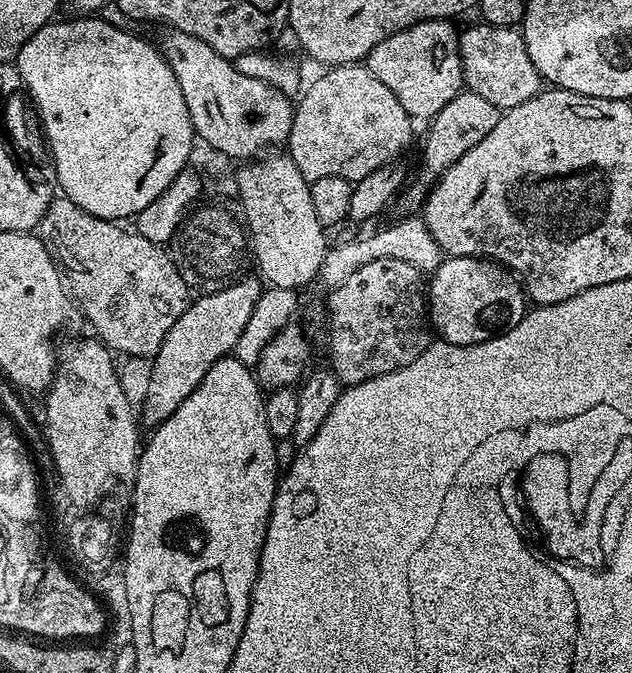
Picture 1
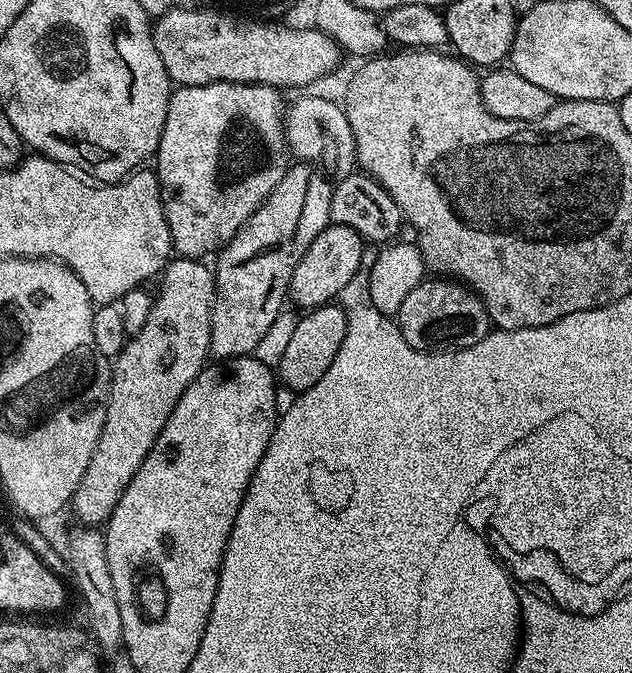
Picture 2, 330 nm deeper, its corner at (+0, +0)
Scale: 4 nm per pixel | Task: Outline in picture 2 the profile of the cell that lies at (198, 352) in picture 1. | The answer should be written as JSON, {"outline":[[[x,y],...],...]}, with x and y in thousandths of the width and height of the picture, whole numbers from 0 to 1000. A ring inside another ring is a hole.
{"outline":[[[472,247],[457,248],[456,257],[446,264],[446,270],[421,293],[415,300],[415,306],[408,306],[408,312],[402,312],[402,318],[392,325],[384,336],[370,348],[370,354],[364,361],[353,364],[347,370],[345,379],[340,382],[339,403],[342,406],[342,447],[335,456],[335,495],[332,496],[332,514],[335,516],[334,527],[343,536],[353,538],[364,535],[370,529],[391,529],[403,525],[408,508],[415,507],[415,499],[426,490],[427,481],[445,467],[446,459],[453,452],[456,426],[459,425],[459,413],[465,407],[465,395],[472,395],[472,389],[478,383],[478,377],[484,377],[484,371],[491,366],[491,360],[497,360],[497,354],[503,354],[503,348],[509,348],[509,342],[519,337],[525,318],[522,303],[525,300],[525,282],[528,278],[527,269],[521,266],[511,254],[492,256],[492,248]]]}

